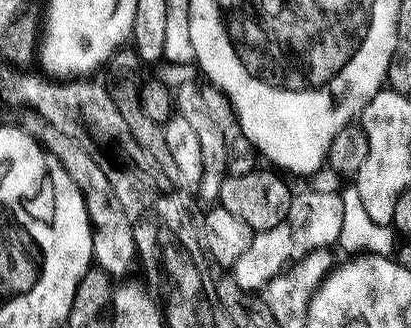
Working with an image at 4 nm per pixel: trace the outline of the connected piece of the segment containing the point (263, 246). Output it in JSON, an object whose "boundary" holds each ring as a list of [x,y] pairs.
{"boundary":[[[310,190],[307,194],[295,193],[290,199],[288,216],[276,228],[268,228],[255,233],[251,247],[232,267],[232,277],[245,290],[261,291],[262,287],[281,273],[293,258],[302,258],[313,250],[334,246],[344,224],[344,204],[341,193],[330,190]]]}

